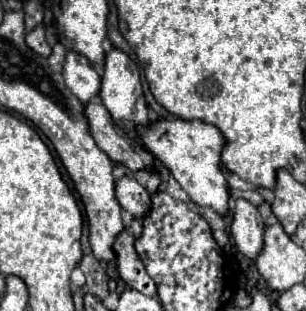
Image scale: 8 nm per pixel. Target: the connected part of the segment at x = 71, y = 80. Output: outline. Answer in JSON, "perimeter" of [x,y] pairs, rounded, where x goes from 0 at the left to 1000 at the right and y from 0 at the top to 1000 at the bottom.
{"perimeter":[[[229,164],[222,183],[216,183],[203,241],[209,241],[216,280],[268,331],[288,331],[327,293],[327,241],[320,241],[320,222],[288,190],[275,190],[275,177],[255,177],[255,170]]]}

